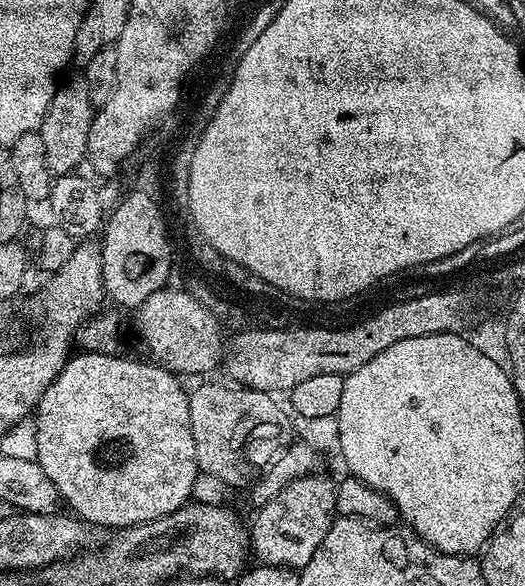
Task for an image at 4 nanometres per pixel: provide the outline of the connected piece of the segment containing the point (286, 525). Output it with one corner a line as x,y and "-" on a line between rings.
311,474
297,478
280,489
269,501
263,503
254,522
251,521
251,551
259,557
263,565
284,566
300,570
312,558
312,552
320,546
320,541
328,534
328,528
336,517
335,483

